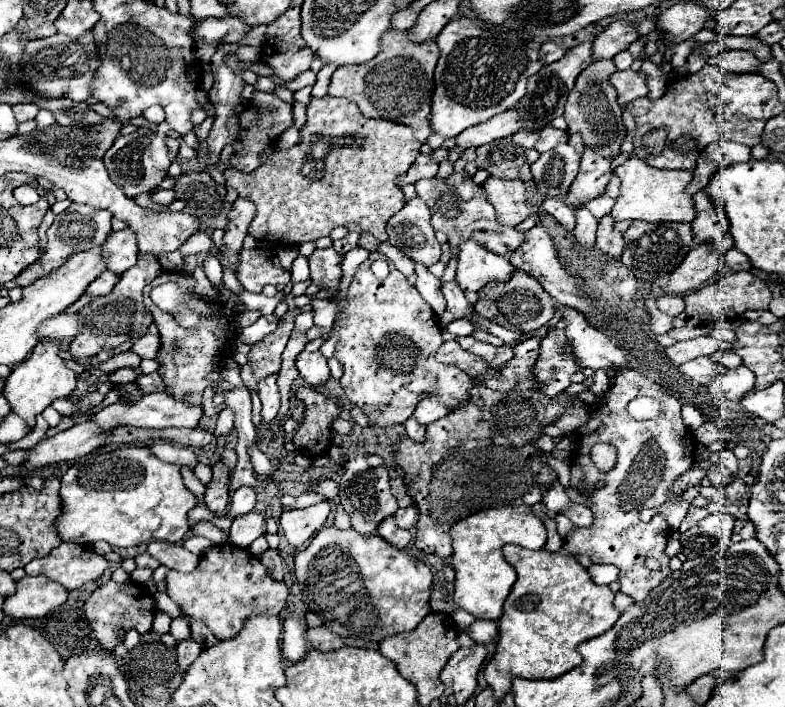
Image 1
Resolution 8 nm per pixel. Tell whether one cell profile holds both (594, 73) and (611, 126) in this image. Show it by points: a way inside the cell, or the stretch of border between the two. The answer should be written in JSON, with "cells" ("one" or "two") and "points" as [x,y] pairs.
{"cells":"one","points":[[592,103]]}

